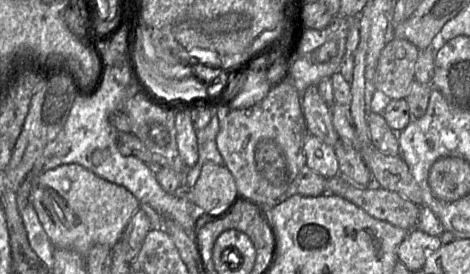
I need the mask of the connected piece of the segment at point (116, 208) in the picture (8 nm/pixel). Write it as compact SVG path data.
M64 164L33 175L30 202L53 248L74 250L84 257L96 244L112 248L140 207L129 191L78 164Z

